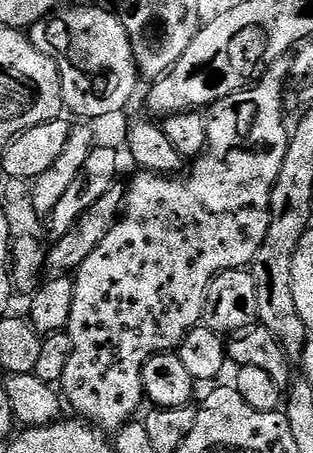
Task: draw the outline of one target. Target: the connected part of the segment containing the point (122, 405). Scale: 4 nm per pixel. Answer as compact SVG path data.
M287 60L275 61L259 81L210 106L206 113L208 146L191 162L192 170L188 174L187 172L183 175L137 172L132 186L130 184L127 186L126 200L118 220L110 227L106 237L98 243L98 247L90 251L86 263L82 263L80 268L75 270L72 282L74 303L70 306L70 319L66 330L70 335L72 354L70 363L66 363L66 371L62 371L58 385L62 390L63 400L67 404L68 401L72 404L72 409L76 412L73 414L77 418L91 423L101 431L115 431L133 420L139 414L136 412L139 411L140 404L145 404L146 401L142 387L144 364L154 355L179 350L185 335L203 322L204 300L208 294L208 284L222 271L251 266L254 255L258 255L258 247L262 247L262 239L266 239L266 231L270 227L270 195L274 191L278 171L282 171L282 159L286 159L286 147L290 136L290 125L284 122L284 84L288 81L288 64Z

